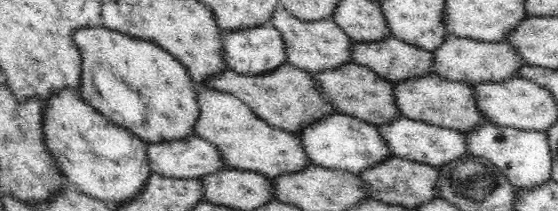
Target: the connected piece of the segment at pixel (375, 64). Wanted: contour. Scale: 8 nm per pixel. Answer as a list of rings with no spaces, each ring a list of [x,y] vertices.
[[[394,37],[385,38],[379,42],[359,42],[351,39],[351,53],[355,59],[353,63],[370,68],[377,76],[393,84],[429,76],[433,74],[432,66],[435,65],[433,52],[419,49]]]

